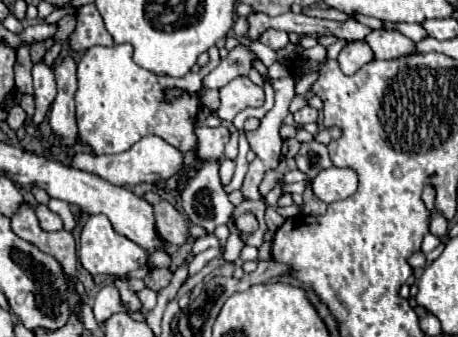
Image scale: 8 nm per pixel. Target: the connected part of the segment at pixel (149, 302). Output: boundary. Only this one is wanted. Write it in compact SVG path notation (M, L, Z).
M145 288L145 290L141 290L137 296L139 296L139 300L141 300L145 312L151 312L151 310L155 308L155 304L157 304L157 292Z

